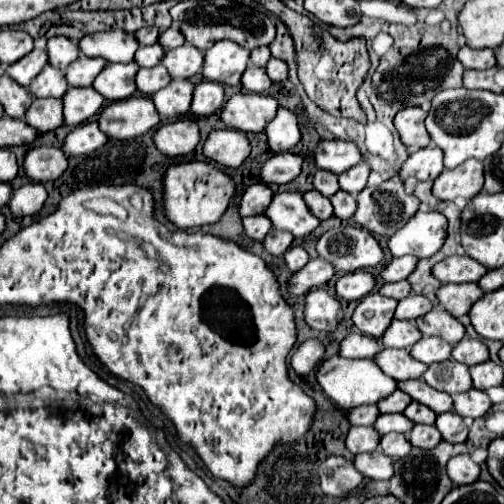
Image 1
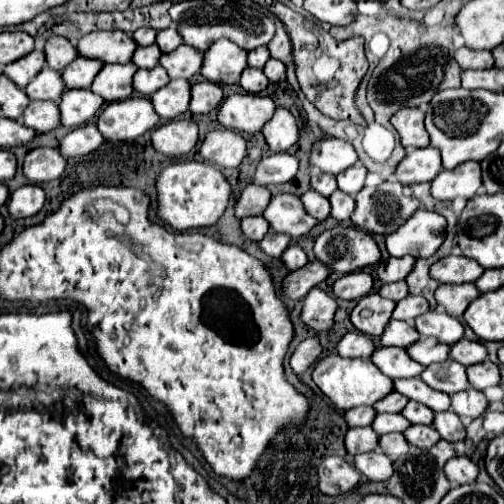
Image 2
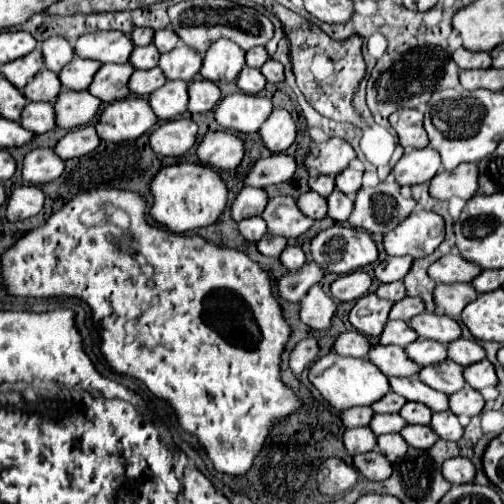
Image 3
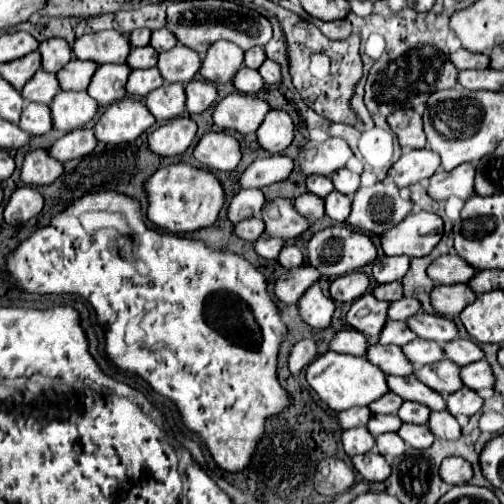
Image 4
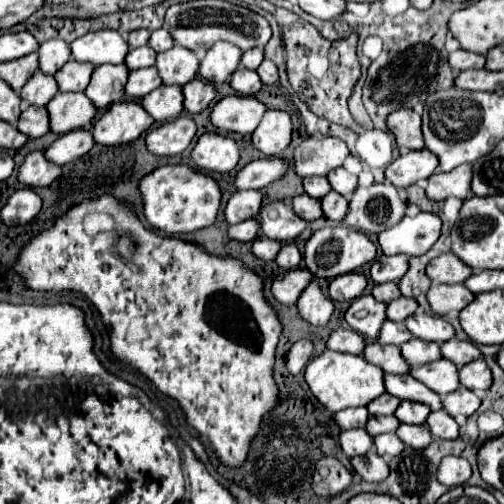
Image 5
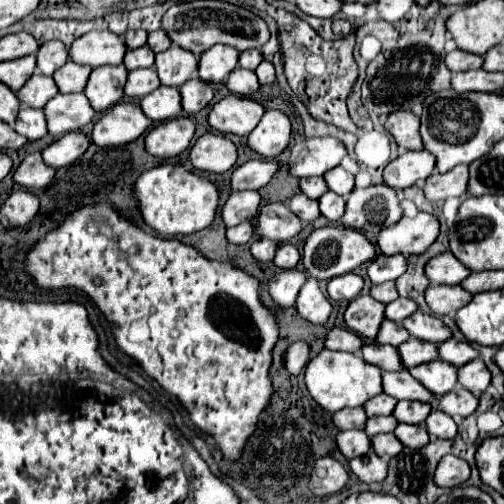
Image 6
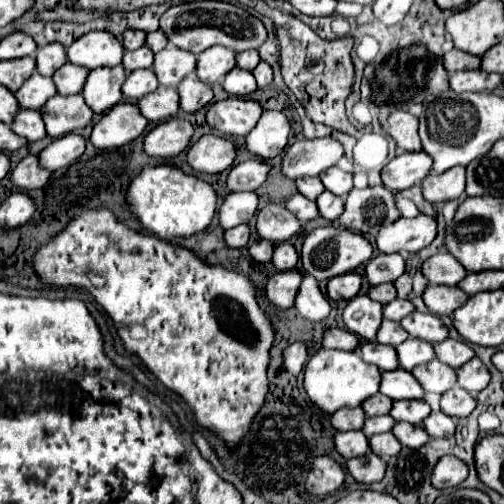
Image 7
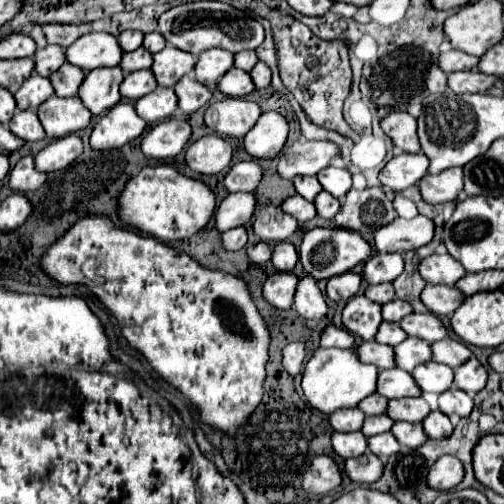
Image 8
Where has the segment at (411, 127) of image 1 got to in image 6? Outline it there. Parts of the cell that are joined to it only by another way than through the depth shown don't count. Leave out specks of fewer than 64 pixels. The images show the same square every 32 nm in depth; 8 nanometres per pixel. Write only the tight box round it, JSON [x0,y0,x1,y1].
[386,110,424,153]

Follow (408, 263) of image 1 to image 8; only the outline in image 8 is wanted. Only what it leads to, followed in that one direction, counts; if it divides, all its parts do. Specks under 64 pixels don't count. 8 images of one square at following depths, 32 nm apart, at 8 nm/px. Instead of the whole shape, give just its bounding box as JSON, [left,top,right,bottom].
[364,254,404,284]

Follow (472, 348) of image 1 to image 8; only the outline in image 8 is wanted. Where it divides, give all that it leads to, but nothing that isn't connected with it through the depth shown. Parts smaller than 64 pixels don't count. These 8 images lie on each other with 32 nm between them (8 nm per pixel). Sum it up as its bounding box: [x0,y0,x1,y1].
[432,338,472,368]

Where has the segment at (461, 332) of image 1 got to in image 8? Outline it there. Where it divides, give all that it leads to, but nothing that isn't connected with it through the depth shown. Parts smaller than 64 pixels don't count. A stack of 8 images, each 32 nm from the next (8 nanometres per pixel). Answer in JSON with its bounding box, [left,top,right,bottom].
[400,312,448,344]

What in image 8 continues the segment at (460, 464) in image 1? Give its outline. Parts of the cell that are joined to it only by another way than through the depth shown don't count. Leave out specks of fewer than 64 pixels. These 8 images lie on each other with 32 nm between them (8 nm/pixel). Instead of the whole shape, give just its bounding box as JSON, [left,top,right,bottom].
[428,456,464,492]

